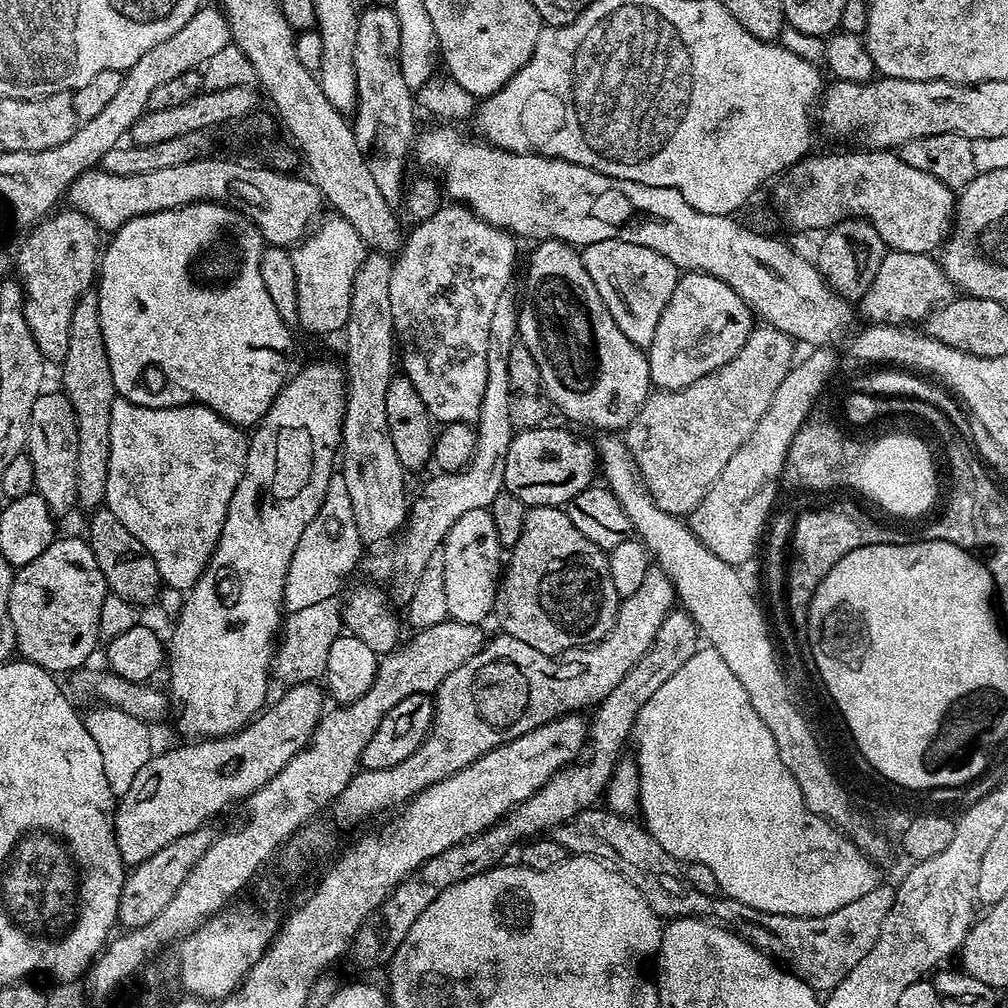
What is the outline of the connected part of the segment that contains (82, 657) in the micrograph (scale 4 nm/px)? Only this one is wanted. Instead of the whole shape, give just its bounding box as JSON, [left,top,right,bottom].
[8,536,108,674]

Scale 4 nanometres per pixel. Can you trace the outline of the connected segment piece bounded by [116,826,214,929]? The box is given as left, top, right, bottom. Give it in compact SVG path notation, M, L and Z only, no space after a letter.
M205 826L197 829L196 832L174 838L174 842L162 846L162 850L158 850L158 854L150 854L150 858L146 862L135 865L125 875L116 915L117 921L121 925L124 924L125 929L146 926L150 922L154 922L154 918L158 918L158 914L162 914L162 910L166 910L170 898L174 898L174 890L178 890L178 886L182 886L186 874L190 870L194 870L194 862L198 862L198 858L202 858L202 854L206 854L206 850L212 845L214 832L211 832L210 829L211 827Z

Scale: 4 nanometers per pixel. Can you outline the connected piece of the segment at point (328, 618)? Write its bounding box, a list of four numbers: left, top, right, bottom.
[274,598,342,685]

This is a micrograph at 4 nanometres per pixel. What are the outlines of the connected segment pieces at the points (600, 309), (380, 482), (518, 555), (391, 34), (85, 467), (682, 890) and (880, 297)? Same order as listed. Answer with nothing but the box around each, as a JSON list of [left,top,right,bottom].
[[518,240,654,434],[340,250,410,545],[494,507,622,658],[352,5,416,205],[62,295,118,510],[550,806,896,994],[858,250,953,326]]

